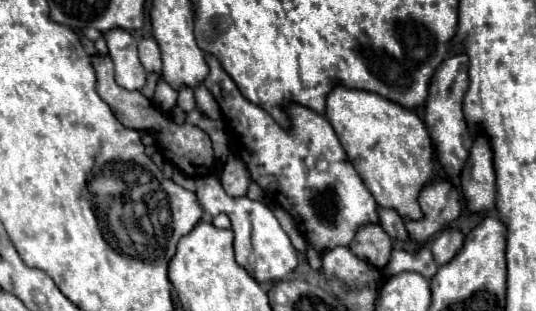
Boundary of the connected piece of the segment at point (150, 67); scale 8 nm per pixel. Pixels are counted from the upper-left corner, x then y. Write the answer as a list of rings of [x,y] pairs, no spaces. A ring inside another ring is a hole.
[[[140,39],[138,43],[138,53],[140,53],[140,61],[144,65],[144,69],[148,73],[156,73],[162,75],[162,63],[160,63],[160,49],[158,43],[154,39]]]

